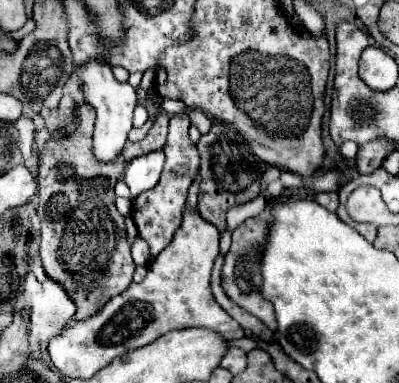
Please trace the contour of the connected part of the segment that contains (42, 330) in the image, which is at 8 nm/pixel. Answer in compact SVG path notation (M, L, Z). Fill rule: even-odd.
M32 272L26 276L26 290L20 296L16 308L30 308L30 356L38 360L42 360L40 342L46 344L52 336L60 334L76 312L74 302L58 282L46 278L46 282L40 284Z

